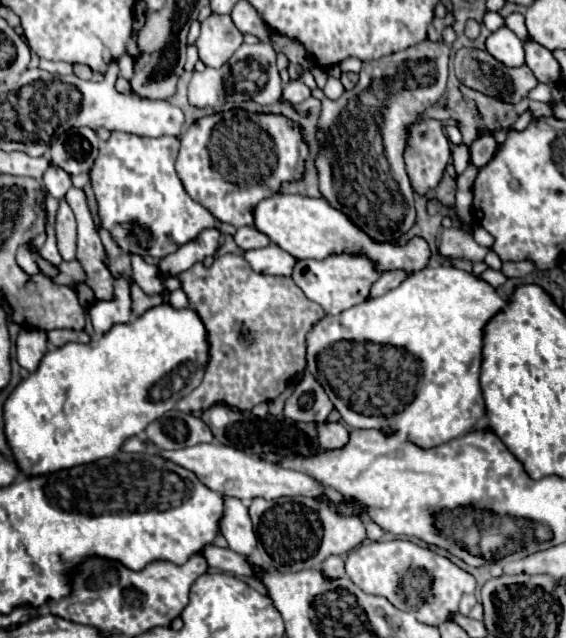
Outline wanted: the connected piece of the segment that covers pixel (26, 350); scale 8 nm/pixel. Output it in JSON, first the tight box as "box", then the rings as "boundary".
{"box":[16,328,48,372],"boundary":[[[22,328],[16,340],[16,356],[18,364],[28,372],[36,372],[40,360],[48,352],[46,332],[38,328]]]}

